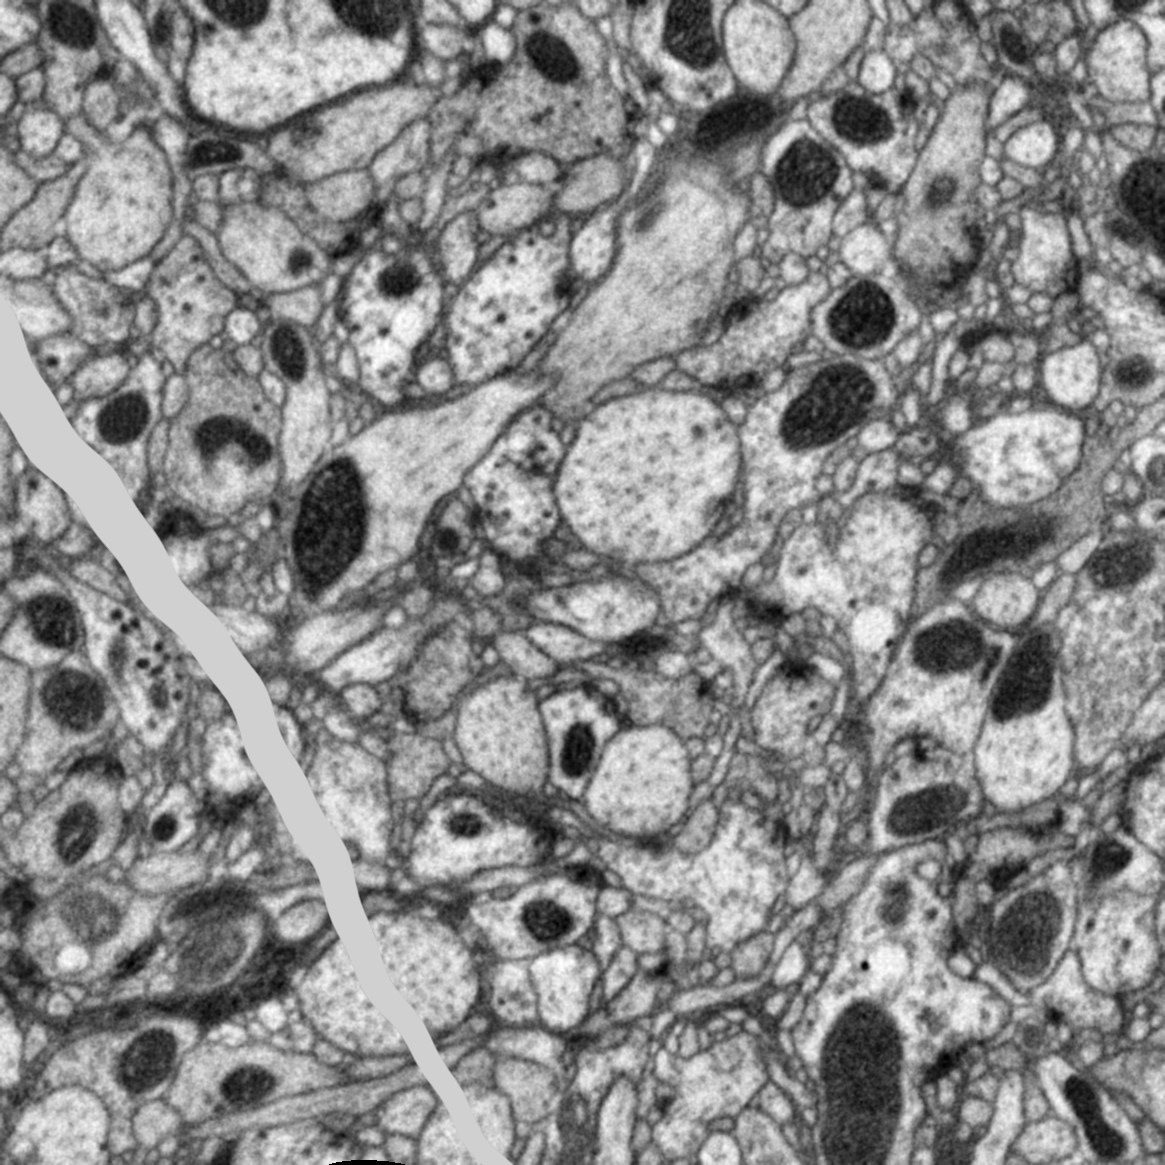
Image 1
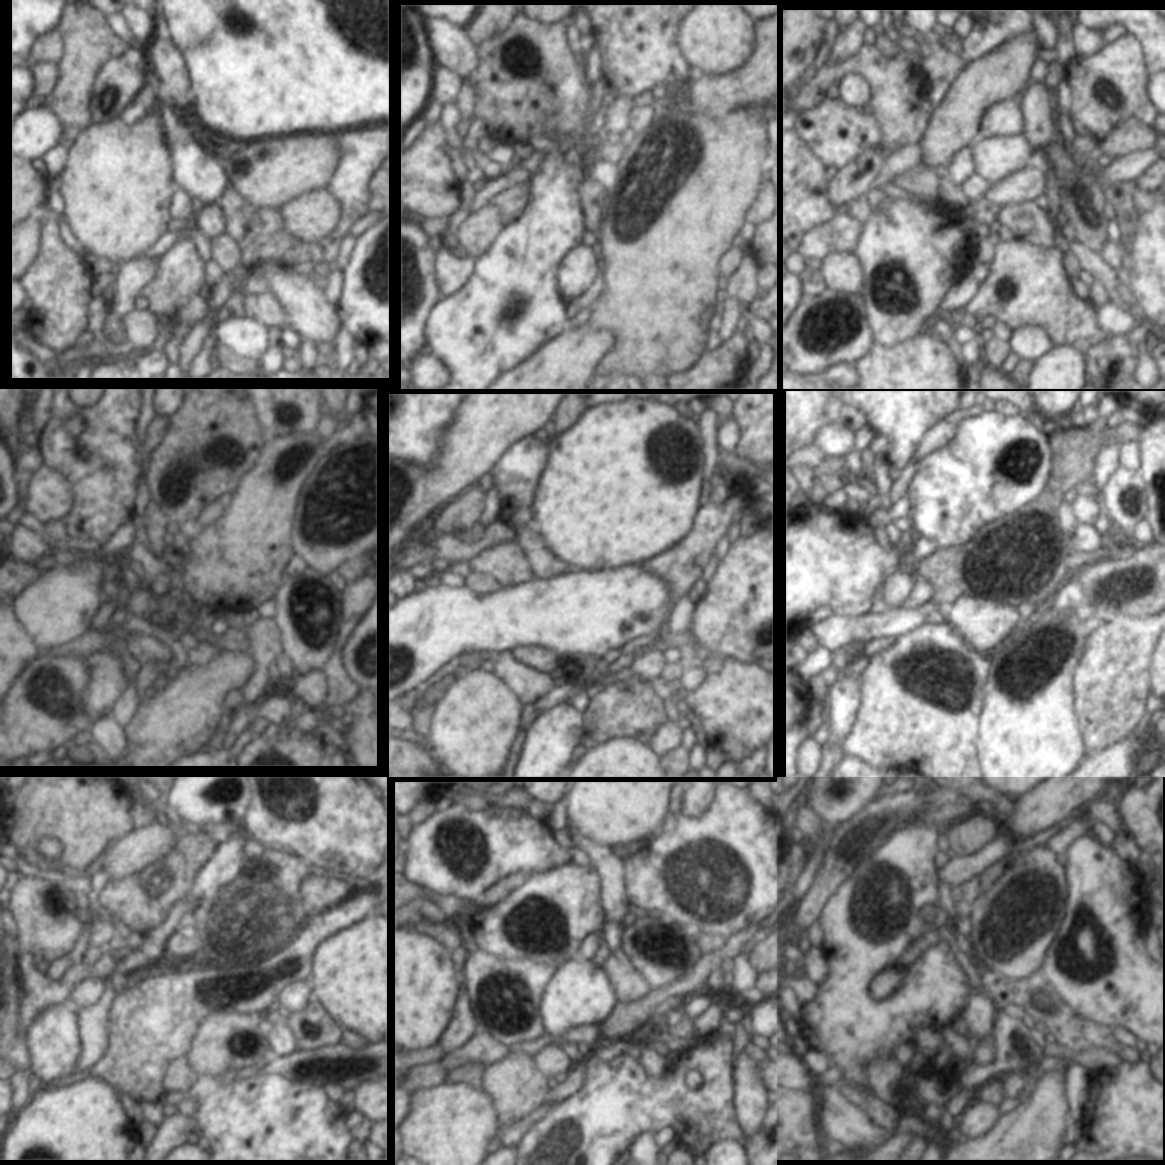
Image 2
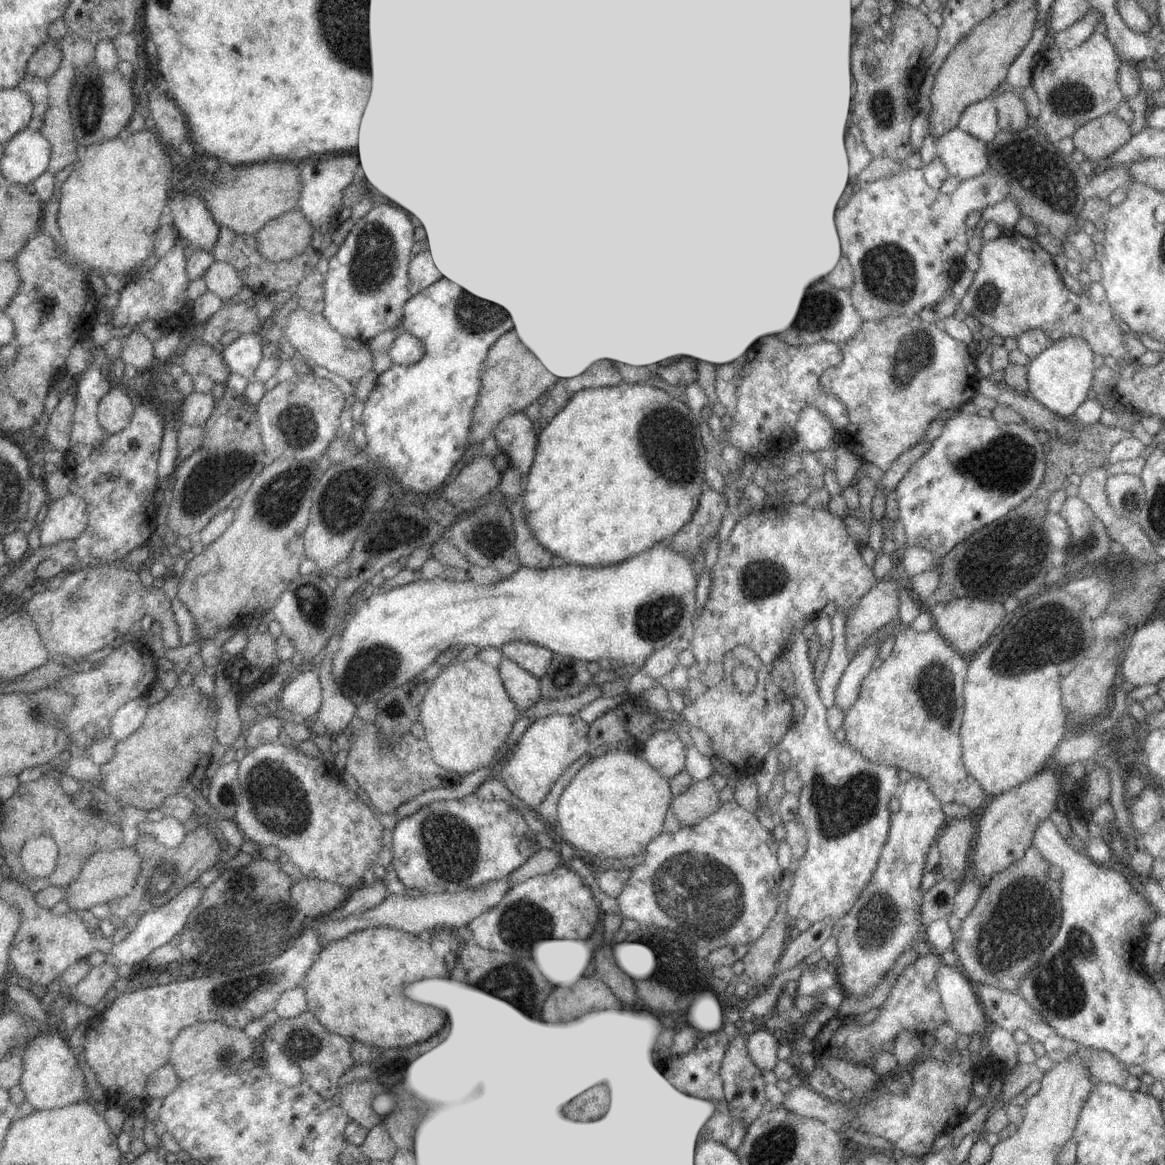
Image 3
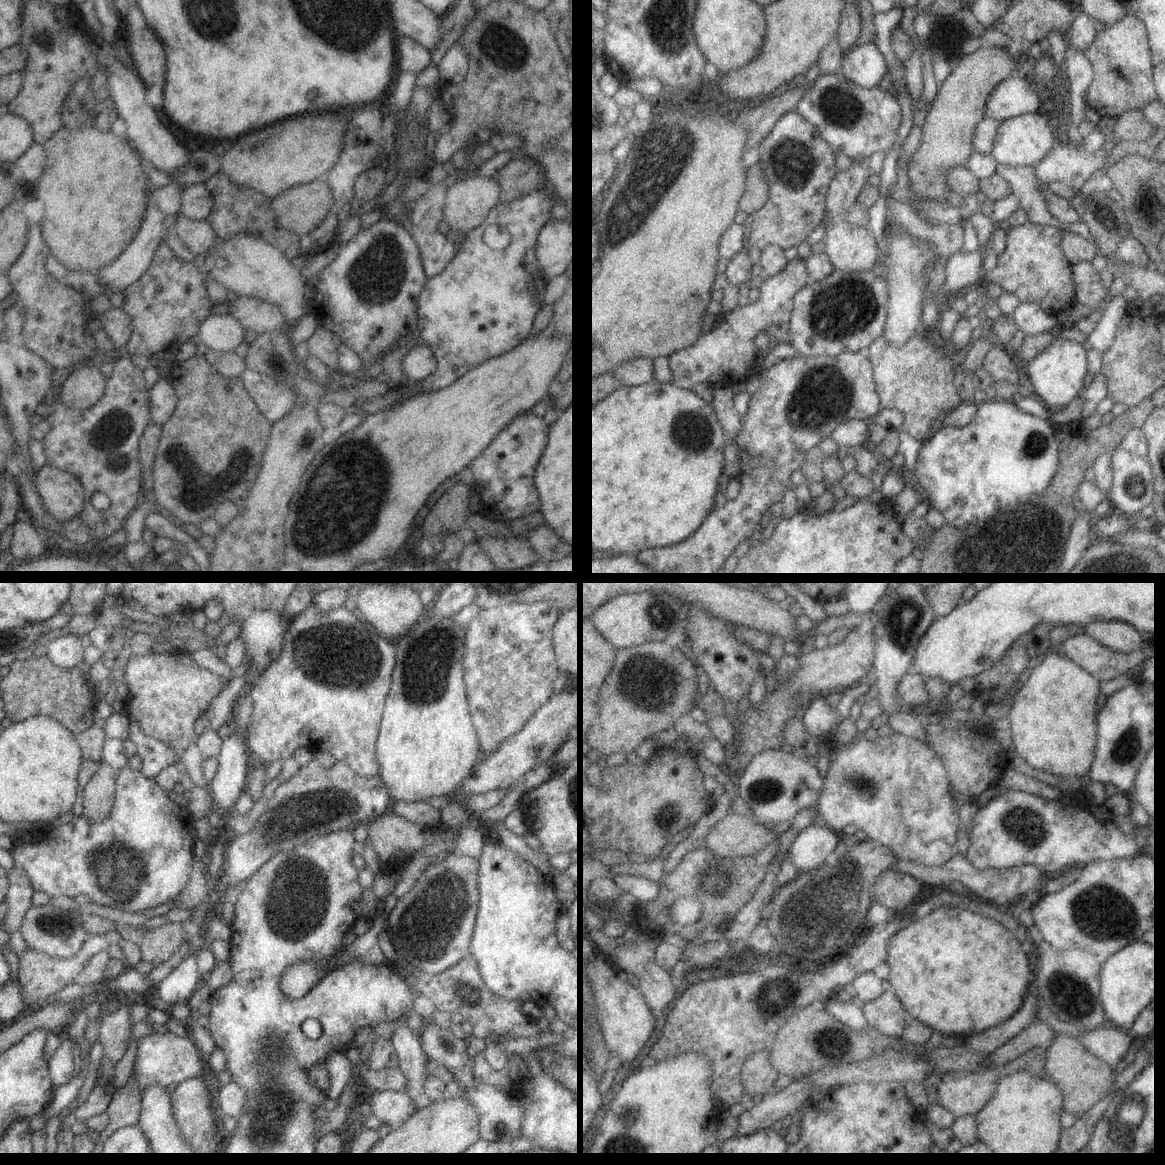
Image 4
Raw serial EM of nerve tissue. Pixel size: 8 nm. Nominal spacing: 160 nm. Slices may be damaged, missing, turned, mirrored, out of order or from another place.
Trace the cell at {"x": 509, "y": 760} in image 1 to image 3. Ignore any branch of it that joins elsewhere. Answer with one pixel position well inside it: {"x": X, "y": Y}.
{"x": 466, "y": 711}

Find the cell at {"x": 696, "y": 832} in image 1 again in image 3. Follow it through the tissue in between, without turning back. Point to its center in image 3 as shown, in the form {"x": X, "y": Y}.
{"x": 702, "y": 799}

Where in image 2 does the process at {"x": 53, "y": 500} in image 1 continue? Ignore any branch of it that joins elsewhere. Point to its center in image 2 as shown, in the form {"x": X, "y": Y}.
{"x": 50, "y": 497}

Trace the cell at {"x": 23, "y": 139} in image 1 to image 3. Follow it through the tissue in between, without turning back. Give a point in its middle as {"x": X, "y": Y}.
{"x": 27, "y": 158}

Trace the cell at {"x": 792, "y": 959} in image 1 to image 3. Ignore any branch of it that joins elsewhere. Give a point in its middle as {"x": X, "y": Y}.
{"x": 762, "y": 1046}

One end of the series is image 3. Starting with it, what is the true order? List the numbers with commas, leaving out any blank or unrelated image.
3, 2, 4, 1

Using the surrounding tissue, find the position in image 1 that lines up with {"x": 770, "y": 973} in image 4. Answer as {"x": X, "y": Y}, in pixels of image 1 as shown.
{"x": 159, "y": 1015}

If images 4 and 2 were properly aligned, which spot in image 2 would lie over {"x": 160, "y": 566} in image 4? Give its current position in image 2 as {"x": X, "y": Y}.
{"x": 159, "y": 567}

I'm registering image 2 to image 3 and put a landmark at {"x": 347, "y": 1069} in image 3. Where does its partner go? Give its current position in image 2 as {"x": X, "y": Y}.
{"x": 347, "y": 1061}

